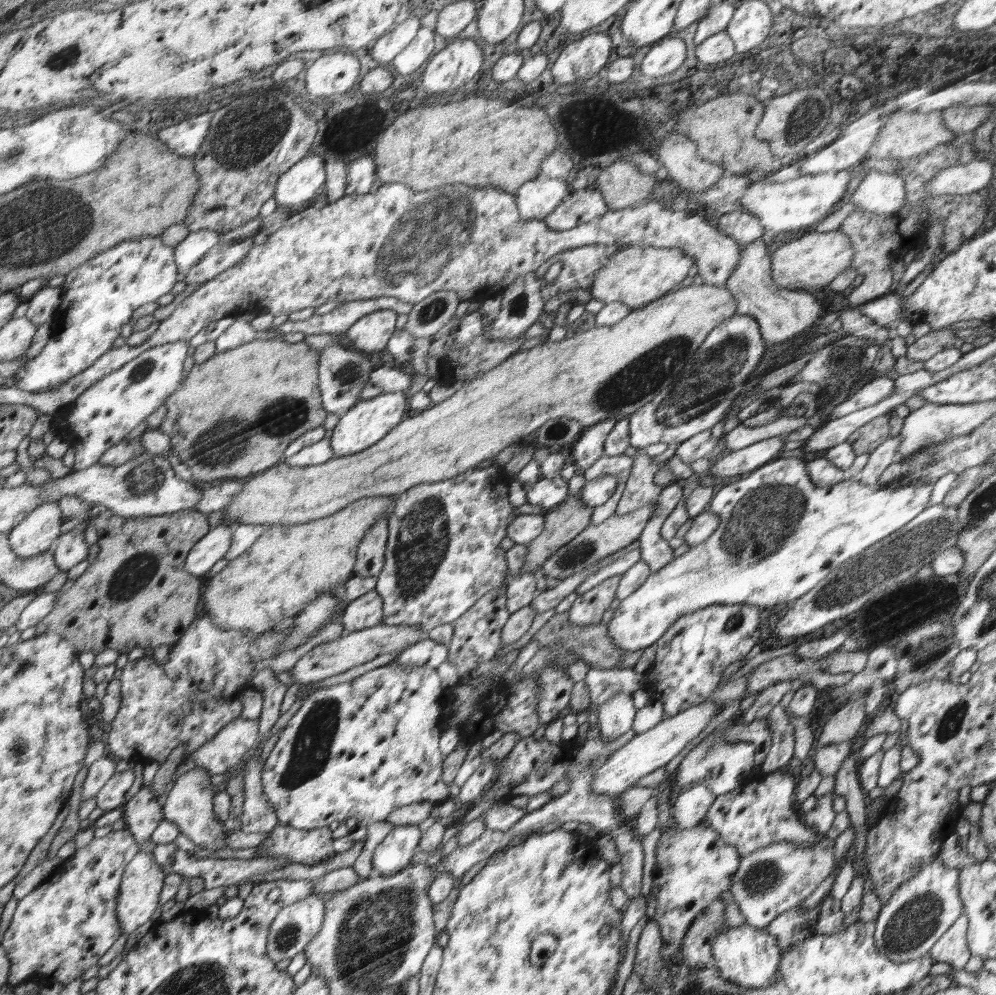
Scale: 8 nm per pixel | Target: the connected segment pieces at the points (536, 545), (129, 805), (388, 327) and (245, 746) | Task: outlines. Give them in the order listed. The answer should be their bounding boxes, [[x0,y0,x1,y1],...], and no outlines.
[[518,495,595,574],[125,784,164,845],[344,310,397,355],[176,720,259,780]]

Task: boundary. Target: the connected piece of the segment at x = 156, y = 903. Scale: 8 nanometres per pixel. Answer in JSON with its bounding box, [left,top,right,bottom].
[119,853,168,934]

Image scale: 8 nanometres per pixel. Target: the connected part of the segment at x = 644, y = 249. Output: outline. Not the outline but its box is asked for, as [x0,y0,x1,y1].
[588,246,696,310]

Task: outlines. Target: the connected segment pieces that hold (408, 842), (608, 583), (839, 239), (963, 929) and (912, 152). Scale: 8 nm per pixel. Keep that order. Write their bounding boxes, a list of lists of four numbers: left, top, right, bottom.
[[371,825,421,875],[568,575,622,626],[772,229,855,290],[929,913,971,970],[867,110,955,159]]

